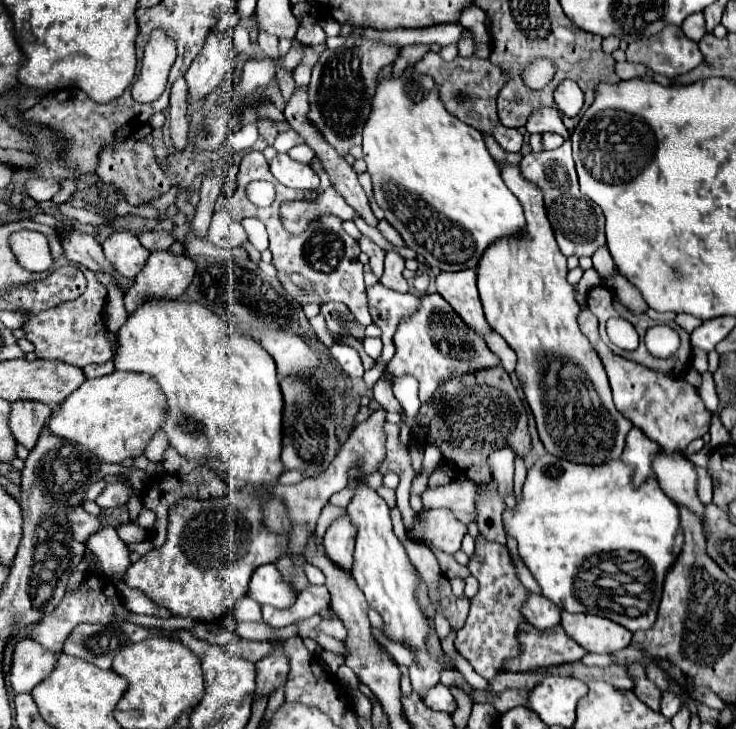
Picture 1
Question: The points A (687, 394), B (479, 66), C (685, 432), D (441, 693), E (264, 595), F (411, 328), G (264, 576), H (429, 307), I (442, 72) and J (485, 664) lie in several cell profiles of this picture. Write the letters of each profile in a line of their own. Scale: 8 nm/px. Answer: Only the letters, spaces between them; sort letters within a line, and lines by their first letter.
A C
B I
D
E G
F H
J

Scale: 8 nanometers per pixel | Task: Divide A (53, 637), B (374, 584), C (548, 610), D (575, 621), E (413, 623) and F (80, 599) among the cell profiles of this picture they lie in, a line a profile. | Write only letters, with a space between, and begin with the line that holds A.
A F
B E
C
D

